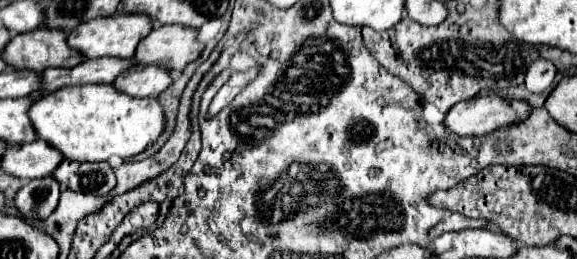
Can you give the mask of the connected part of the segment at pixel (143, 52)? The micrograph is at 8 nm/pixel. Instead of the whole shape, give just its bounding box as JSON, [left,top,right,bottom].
[135,24,205,72]

